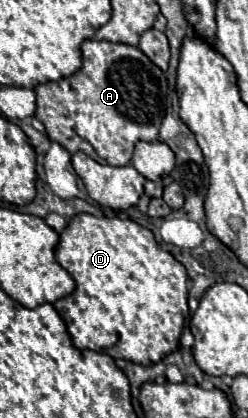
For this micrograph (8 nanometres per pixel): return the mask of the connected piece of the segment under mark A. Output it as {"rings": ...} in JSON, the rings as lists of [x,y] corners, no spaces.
{"rings":[[[87,39],[81,43],[83,65],[77,73],[63,77],[53,83],[43,83],[35,87],[37,109],[35,117],[45,125],[51,141],[69,149],[69,153],[83,151],[95,161],[105,161],[107,165],[127,165],[133,155],[137,141],[155,141],[161,125],[161,109],[165,117],[165,97],[167,81],[163,71],[149,61],[149,57],[133,45],[109,43]]]}

